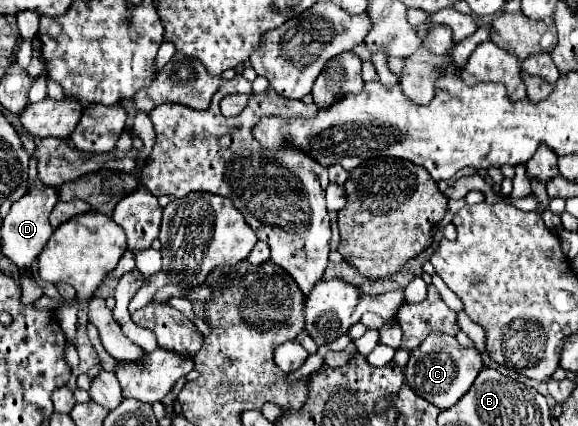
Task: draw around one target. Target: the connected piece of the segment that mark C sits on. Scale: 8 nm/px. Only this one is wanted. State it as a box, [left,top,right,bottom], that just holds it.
[403,333,483,409]

